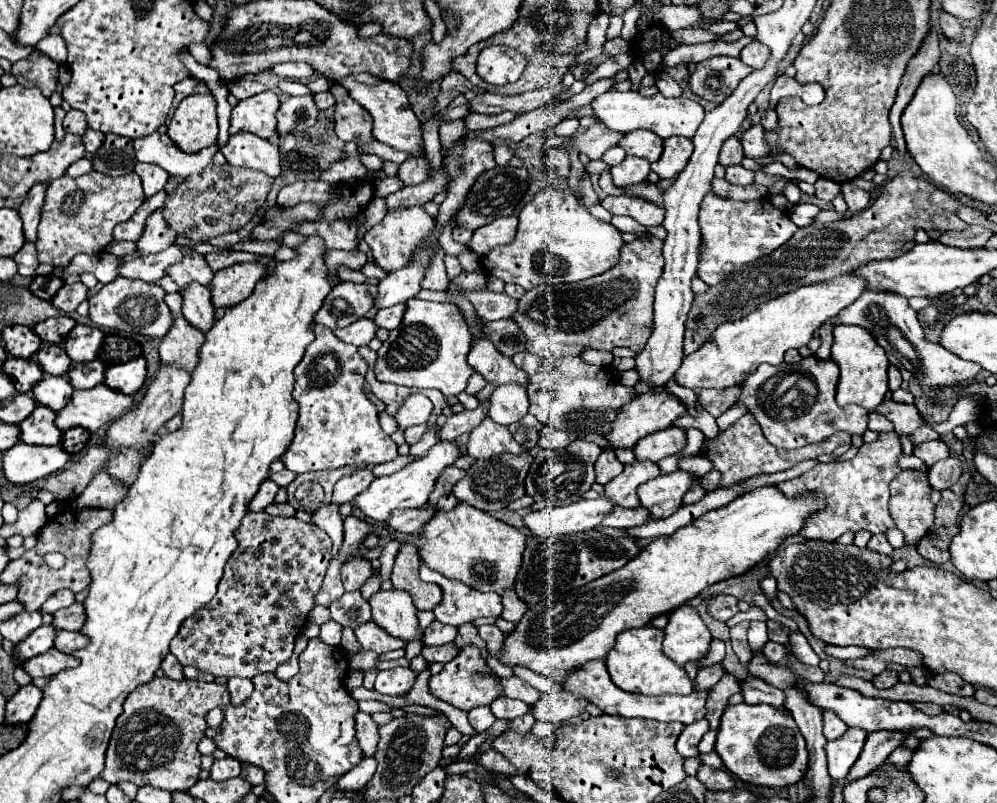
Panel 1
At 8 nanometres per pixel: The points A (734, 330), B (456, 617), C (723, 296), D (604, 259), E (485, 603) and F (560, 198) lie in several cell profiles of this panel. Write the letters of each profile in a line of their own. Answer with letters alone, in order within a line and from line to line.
A
B E
C
D F

